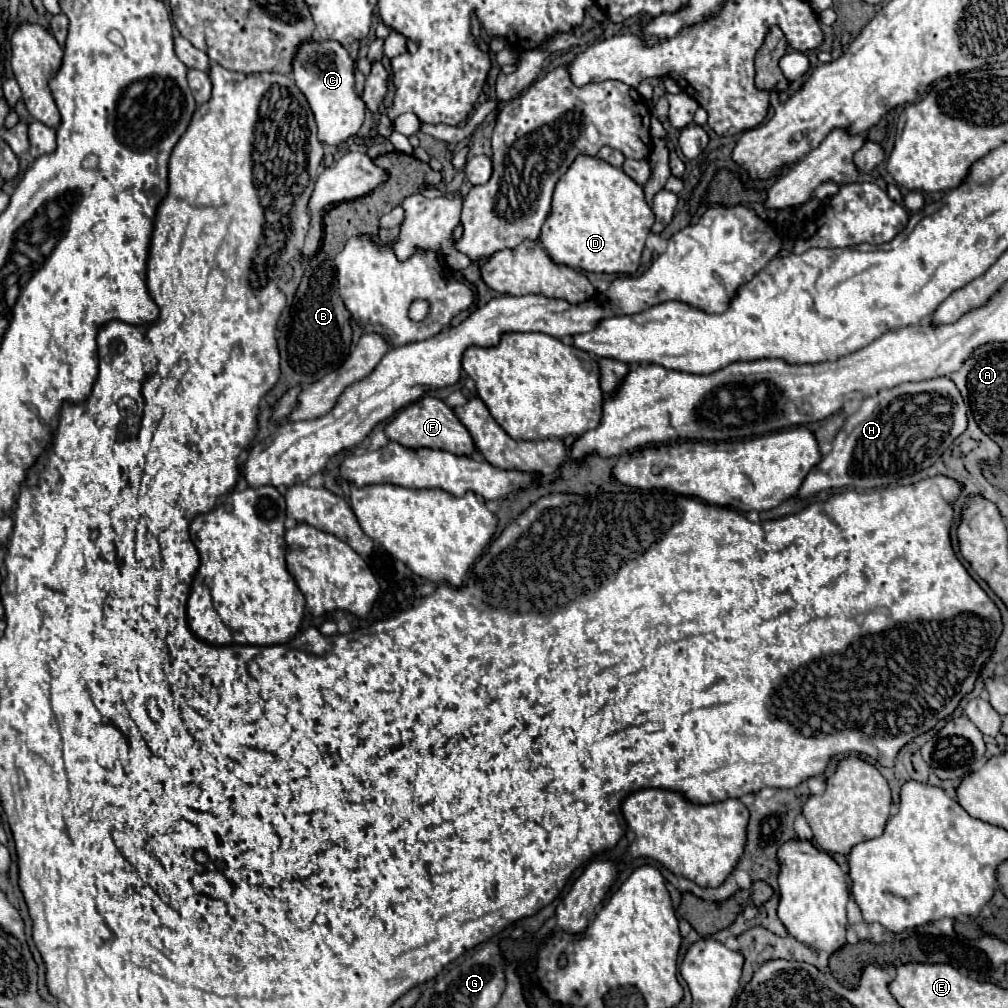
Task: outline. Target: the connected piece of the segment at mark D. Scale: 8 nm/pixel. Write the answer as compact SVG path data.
M578 156L570 170L556 184L552 214L542 226L540 242L544 248L548 248L548 256L554 264L570 266L584 272L636 274L640 266L640 254L644 250L644 242L652 224L654 212L644 200L642 186L638 186L630 176L626 176L622 168L614 168L594 156Z

